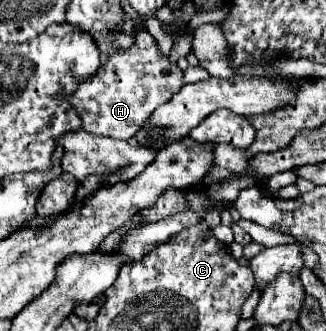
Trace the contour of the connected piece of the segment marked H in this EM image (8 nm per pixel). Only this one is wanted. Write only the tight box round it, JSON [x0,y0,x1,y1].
[66,28,184,140]

